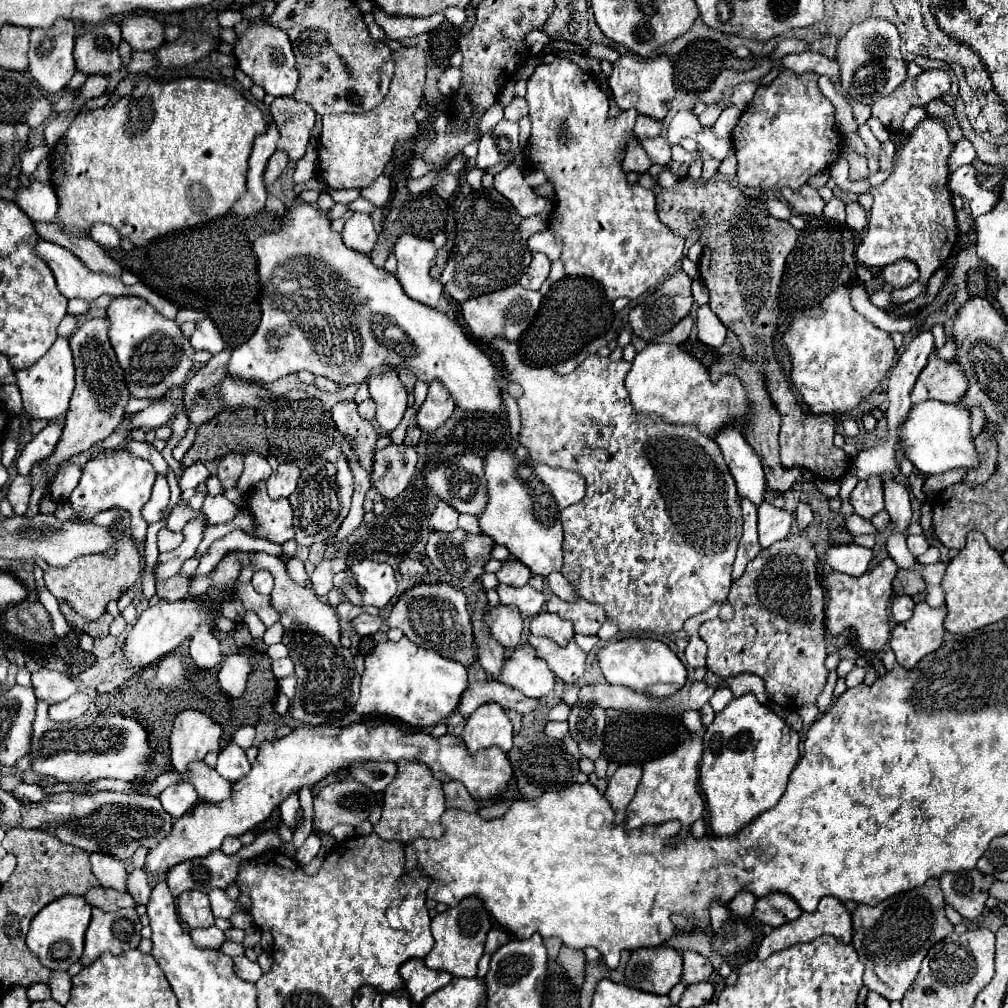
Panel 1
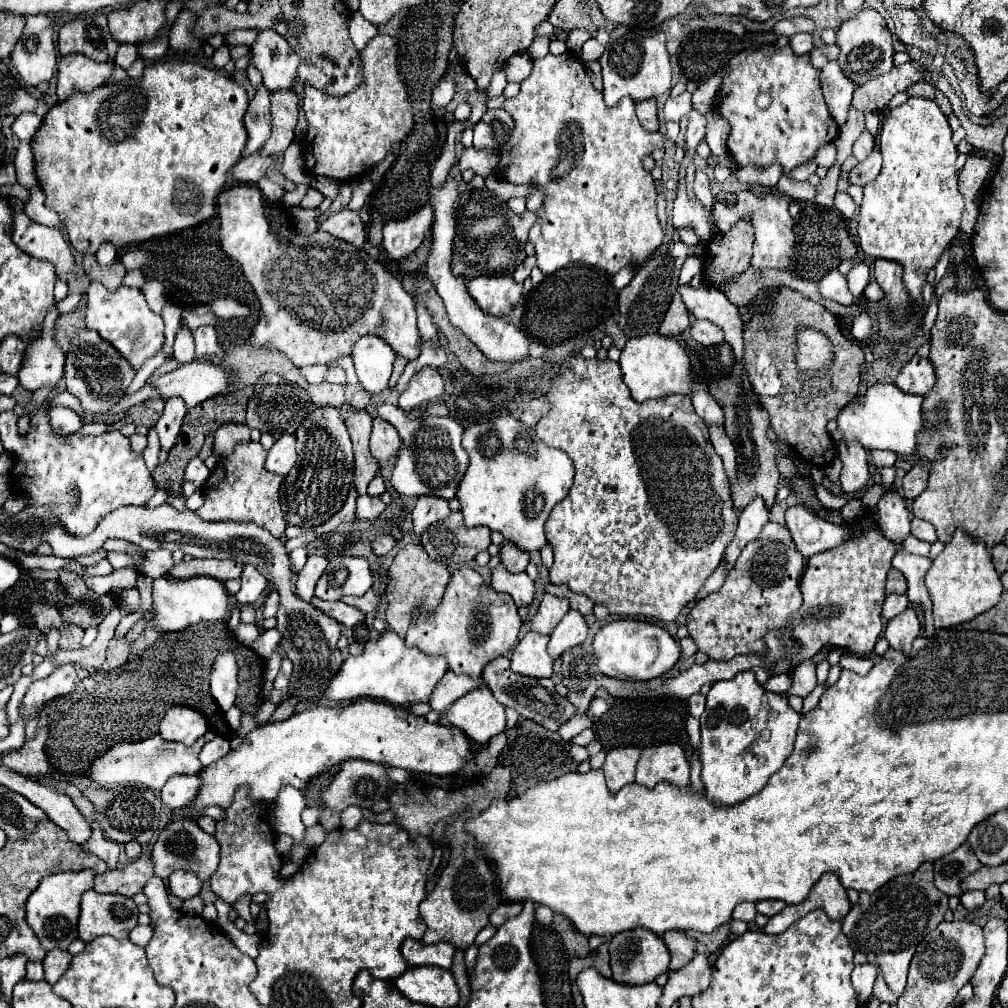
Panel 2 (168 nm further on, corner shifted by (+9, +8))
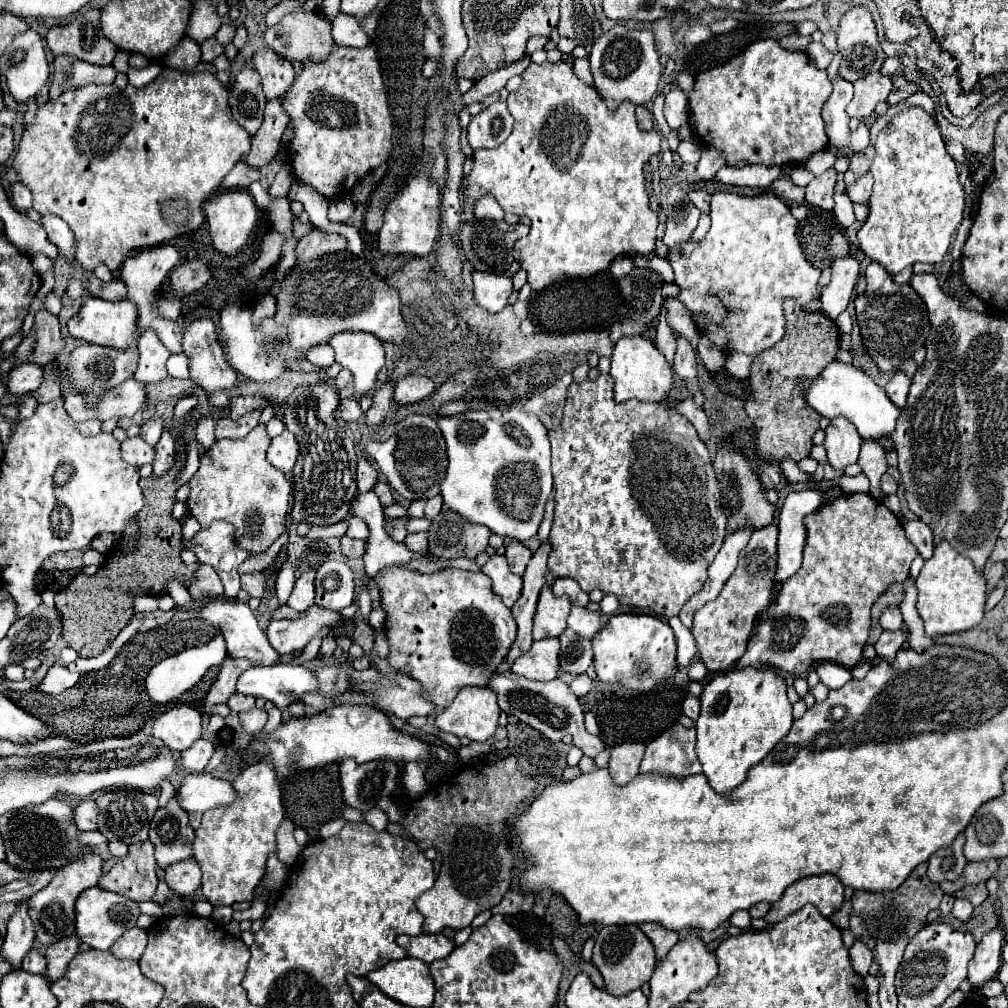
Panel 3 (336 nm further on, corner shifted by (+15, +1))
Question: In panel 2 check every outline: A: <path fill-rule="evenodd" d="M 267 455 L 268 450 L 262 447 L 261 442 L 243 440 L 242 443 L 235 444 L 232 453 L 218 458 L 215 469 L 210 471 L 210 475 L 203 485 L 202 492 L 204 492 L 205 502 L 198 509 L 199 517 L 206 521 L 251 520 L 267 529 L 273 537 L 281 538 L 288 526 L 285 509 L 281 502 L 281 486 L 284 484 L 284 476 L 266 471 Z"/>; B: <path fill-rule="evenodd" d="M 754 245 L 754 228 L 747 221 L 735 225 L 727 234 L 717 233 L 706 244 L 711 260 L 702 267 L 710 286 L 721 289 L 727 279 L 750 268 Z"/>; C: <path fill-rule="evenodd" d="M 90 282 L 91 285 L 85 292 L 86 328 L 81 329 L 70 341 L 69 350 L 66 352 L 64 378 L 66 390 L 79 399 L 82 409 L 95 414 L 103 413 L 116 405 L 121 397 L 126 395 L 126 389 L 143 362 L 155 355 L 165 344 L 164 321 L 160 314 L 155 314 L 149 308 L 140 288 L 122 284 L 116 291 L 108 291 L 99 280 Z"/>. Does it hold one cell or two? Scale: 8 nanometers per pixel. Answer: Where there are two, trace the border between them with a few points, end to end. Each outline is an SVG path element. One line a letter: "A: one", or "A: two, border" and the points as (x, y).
A: one
B: one
C: two, border (85, 328), (93, 329), (102, 338), (107, 340), (136, 370)

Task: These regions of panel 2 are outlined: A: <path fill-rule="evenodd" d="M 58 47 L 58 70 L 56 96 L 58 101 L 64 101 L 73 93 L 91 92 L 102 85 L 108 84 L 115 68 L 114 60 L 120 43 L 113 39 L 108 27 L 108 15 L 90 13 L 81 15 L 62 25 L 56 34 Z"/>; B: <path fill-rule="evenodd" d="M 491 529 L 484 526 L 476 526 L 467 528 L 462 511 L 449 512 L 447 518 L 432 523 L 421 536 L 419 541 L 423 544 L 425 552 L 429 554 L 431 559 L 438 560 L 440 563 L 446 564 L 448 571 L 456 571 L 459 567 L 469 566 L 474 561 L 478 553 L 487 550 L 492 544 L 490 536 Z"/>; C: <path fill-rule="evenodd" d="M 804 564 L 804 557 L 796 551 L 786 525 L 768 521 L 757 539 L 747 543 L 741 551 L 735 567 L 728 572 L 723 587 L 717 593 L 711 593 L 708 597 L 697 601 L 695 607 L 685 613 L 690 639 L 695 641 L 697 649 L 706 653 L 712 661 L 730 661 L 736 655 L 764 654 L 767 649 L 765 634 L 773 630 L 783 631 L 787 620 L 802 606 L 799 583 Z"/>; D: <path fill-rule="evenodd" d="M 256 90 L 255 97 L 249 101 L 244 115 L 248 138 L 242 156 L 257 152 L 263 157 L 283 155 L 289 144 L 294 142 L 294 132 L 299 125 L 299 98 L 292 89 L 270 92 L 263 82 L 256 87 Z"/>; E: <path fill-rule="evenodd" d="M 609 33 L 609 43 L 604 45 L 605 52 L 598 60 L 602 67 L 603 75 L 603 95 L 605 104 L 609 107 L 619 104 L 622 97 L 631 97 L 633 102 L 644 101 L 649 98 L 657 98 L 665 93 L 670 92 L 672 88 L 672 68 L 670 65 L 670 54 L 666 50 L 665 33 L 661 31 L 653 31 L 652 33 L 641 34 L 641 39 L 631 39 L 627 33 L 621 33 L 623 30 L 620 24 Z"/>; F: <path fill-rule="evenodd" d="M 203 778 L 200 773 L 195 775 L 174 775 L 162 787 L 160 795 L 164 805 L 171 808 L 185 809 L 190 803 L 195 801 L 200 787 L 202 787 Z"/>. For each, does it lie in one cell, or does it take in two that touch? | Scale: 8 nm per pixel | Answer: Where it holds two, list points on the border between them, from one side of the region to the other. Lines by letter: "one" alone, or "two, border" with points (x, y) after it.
A: two, border (59, 56), (82, 53), (95, 60), (110, 60), (113, 62)
B: one
C: one
D: two, border (271, 92), (269, 103), (270, 132), (258, 151)
E: one
F: one

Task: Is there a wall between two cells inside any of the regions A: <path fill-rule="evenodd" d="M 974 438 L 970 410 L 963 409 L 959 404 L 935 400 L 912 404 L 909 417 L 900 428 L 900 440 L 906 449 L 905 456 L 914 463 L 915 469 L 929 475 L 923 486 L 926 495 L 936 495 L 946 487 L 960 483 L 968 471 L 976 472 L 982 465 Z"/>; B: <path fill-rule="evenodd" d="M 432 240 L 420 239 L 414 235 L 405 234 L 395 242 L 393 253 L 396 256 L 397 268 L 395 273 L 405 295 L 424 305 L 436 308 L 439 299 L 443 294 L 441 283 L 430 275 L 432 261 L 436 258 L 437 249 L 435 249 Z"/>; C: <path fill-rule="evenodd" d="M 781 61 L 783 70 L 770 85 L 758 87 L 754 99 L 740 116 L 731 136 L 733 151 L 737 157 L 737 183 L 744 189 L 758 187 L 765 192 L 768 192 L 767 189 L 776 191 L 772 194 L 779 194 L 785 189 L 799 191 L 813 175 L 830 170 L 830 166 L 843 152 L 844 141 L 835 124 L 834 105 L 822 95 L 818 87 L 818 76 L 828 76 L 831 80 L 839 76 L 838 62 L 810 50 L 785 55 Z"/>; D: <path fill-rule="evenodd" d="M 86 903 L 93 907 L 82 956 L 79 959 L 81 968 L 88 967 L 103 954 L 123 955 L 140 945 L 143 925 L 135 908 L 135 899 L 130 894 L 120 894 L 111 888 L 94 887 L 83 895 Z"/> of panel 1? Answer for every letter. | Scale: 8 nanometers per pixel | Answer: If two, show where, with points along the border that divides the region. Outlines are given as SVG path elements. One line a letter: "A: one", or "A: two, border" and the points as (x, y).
A: two, border (966, 472), (963, 469), (952, 469), (929, 476)
B: one
C: two, border (783, 70), (787, 69), (797, 75), (814, 73), (817, 76)
D: two, border (134, 907), (122, 907), (111, 911), (93, 908)

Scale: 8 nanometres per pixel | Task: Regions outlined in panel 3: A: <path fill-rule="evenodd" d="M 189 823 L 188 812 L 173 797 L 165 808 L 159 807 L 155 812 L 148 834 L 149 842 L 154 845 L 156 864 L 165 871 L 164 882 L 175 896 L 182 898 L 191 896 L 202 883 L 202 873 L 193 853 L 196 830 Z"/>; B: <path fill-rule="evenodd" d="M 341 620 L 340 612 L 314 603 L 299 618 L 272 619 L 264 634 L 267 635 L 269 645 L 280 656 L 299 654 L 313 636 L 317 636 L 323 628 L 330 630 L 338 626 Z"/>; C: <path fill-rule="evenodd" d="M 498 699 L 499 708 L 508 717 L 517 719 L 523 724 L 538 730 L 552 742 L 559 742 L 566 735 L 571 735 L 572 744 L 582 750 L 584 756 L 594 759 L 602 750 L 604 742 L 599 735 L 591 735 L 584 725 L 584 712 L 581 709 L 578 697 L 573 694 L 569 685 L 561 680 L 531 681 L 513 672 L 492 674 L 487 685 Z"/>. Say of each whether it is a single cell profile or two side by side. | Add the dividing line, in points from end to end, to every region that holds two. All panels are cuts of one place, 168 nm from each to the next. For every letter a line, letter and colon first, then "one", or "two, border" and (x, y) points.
A: two, border (193, 858), (188, 857), (172, 863), (164, 870)
B: one
C: one

